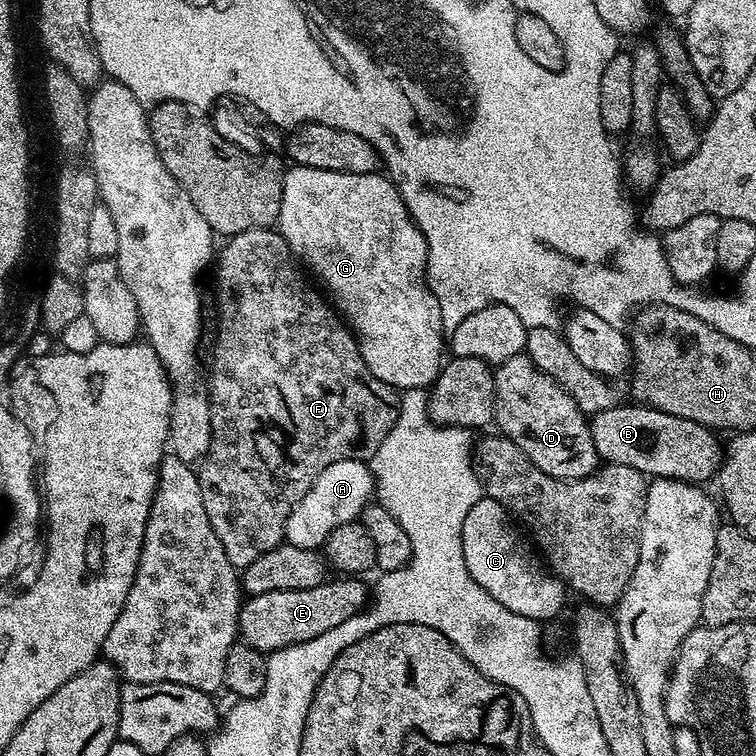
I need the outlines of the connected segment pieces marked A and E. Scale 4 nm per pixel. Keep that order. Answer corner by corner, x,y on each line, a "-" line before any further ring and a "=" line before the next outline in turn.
343,460
326,466
312,489
292,508
284,526
284,539
299,548
319,549
338,526
353,523
374,496
371,467
363,460
=
360,578
325,579
323,584
310,590
286,590
248,596
240,605
238,636
255,652
271,654
298,642
310,642
318,634
326,634
333,626
338,626
346,618
365,611
370,600
370,588

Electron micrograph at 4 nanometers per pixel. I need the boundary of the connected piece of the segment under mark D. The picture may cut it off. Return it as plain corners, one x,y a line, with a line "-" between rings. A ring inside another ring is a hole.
526,354
506,358
495,369
493,406
494,424
499,435
510,438
538,470
563,480
589,476
598,467
598,457
591,440
585,413
568,397
564,389
534,366

